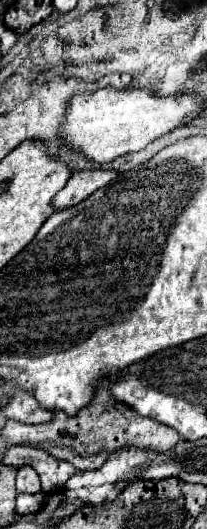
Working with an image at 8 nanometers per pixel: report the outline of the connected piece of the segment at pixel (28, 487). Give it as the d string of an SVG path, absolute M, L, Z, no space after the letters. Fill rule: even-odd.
M20 466L18 476L16 476L16 488L18 492L30 492L30 494L40 492L38 474L30 466Z

